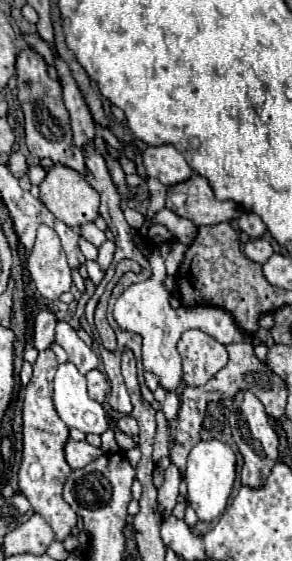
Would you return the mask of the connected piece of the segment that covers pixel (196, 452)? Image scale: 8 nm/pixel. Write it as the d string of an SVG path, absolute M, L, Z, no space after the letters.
M199 441L187 461L187 471L185 471L185 481L189 489L189 505L195 509L199 521L213 521L217 519L223 509L227 507L227 499L233 491L233 481L235 481L235 451L223 443L223 441Z

